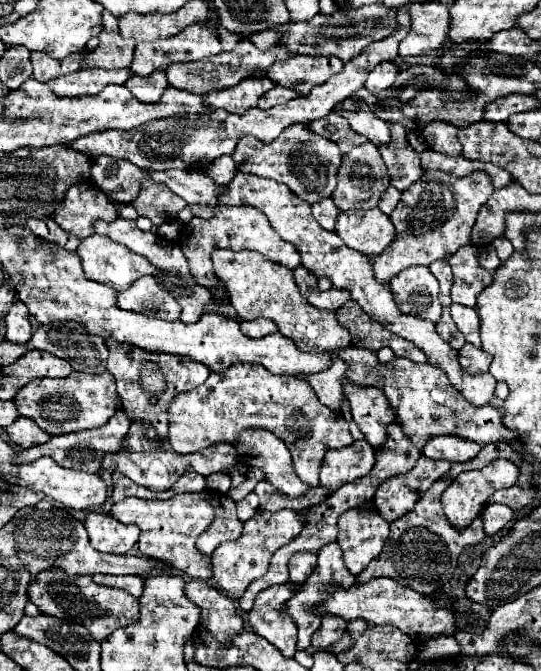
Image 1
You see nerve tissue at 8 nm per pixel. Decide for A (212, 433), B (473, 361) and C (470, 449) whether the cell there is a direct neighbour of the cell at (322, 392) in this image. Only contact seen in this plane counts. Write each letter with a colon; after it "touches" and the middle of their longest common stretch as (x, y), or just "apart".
A: touches (316, 395)
B: apart
C: apart

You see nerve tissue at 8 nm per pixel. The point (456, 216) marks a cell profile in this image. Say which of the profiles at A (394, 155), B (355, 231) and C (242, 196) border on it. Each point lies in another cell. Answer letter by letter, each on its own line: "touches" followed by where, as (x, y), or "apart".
A: touches (414, 183)
B: touches (391, 240)
C: touches (374, 275)

